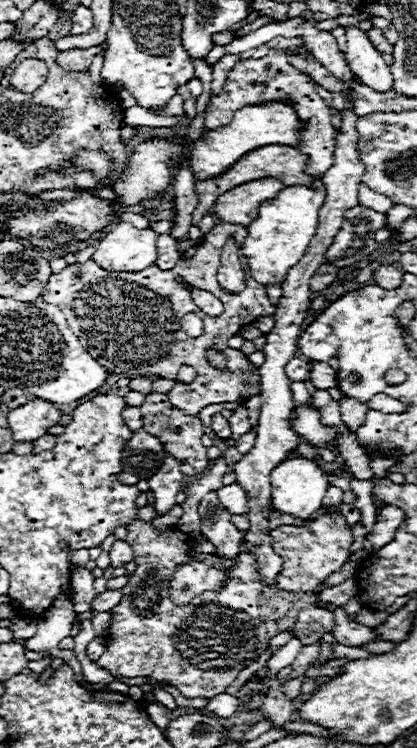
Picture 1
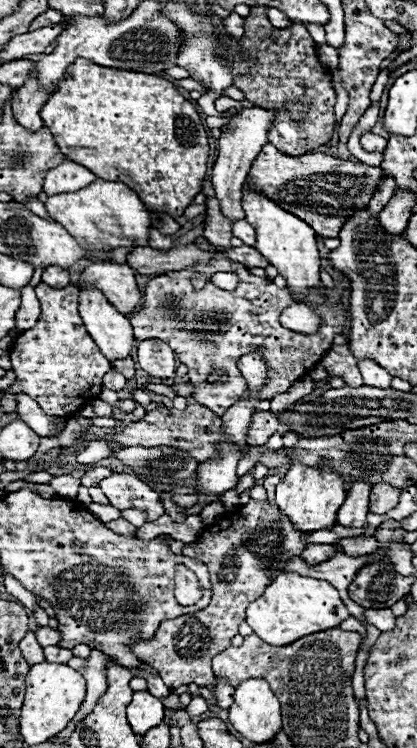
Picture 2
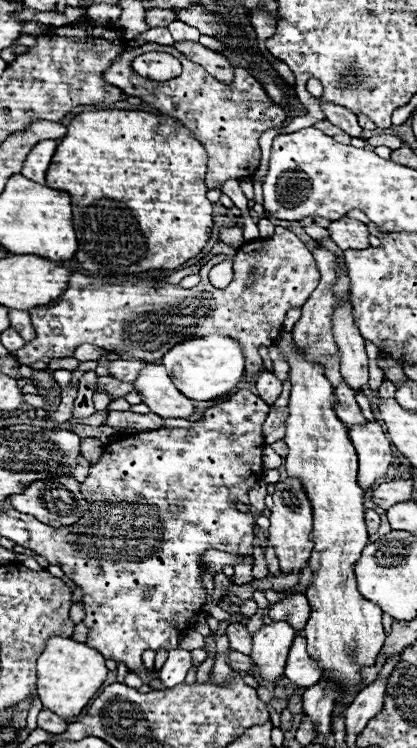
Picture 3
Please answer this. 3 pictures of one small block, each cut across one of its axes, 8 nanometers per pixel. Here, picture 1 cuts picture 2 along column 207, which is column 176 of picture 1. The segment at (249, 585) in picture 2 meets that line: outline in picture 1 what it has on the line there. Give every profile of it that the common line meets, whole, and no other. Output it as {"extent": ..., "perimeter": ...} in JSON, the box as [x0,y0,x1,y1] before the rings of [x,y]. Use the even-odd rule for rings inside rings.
{"extent":[96,518,270,698],"perimeter":[[[138,518],[126,528],[126,542],[134,550],[136,572],[122,588],[122,602],[110,610],[112,624],[106,634],[106,652],[96,664],[110,674],[126,678],[150,676],[172,684],[186,698],[222,694],[240,670],[266,652],[270,642],[266,624],[260,618],[262,586],[256,576],[254,558],[242,552],[232,570],[232,580],[220,592],[206,592],[200,600],[180,608],[168,596],[168,582],[174,566],[190,562],[186,558],[190,544],[180,540],[182,534],[178,530],[158,530]]]}

